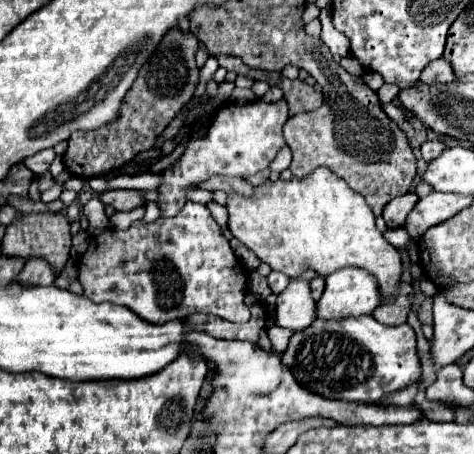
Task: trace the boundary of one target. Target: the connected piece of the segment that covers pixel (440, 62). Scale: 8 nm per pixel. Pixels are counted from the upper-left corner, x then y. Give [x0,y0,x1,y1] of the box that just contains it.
[420,59,454,85]

